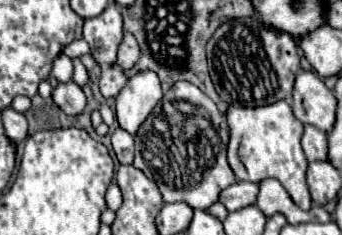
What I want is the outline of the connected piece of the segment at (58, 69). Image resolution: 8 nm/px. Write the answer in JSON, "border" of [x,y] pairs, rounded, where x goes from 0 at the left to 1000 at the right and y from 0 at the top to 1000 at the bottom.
{"border":[[[173,234],[155,268],[155,302],[149,302],[155,328],[167,328],[173,345],[208,345],[213,328],[213,260],[196,243],[196,234]]]}

